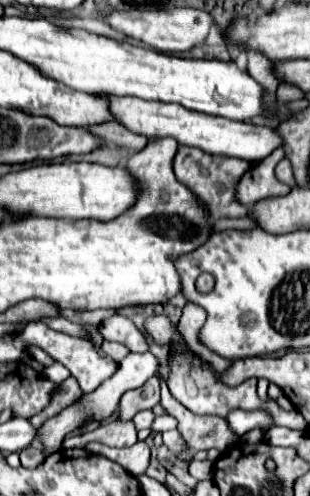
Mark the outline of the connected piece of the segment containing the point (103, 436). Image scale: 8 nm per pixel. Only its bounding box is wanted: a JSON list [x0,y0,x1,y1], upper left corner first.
[63,417,137,447]

